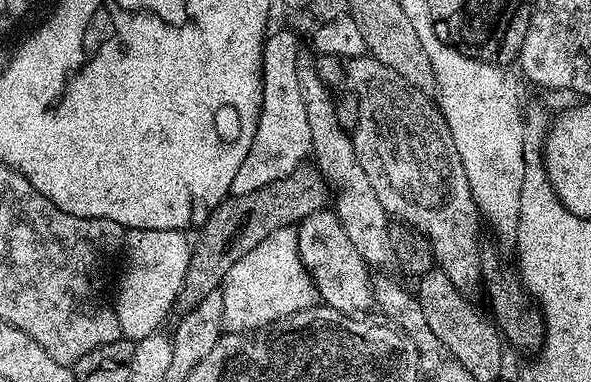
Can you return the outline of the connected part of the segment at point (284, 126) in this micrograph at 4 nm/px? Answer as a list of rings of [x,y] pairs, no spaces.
[[[279,29],[270,34],[265,42],[266,48],[279,49],[275,54],[263,59],[263,98],[257,131],[253,135],[253,147],[249,147],[249,155],[245,155],[245,163],[237,171],[233,179],[231,193],[234,196],[249,195],[269,183],[284,181],[289,174],[308,160],[311,152],[311,136],[309,135],[309,115],[305,115],[305,99],[301,99],[301,87],[297,83],[295,61],[283,49],[295,49],[299,41],[291,29]]]

